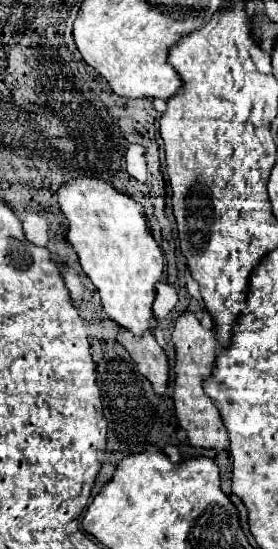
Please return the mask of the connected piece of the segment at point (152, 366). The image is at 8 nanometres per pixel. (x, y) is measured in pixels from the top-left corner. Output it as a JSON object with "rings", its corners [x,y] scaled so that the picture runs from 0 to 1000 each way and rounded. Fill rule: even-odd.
{"rings":[[[428,597],[421,623],[457,634],[471,652],[493,659],[500,678],[550,699],[558,714],[594,718],[608,667],[594,638],[565,627],[550,605],[529,601],[514,612],[486,612],[478,605],[457,605],[457,597]]]}

